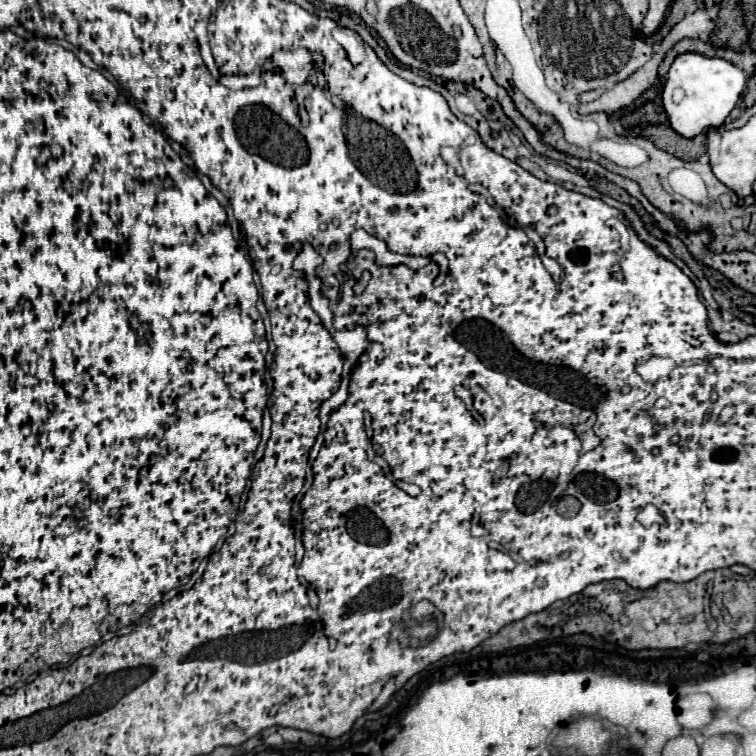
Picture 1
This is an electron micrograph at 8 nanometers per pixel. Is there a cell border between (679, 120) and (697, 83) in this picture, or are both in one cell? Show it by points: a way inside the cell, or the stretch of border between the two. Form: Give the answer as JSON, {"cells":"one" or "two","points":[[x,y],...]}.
{"cells":"one","points":[[699,104]]}

